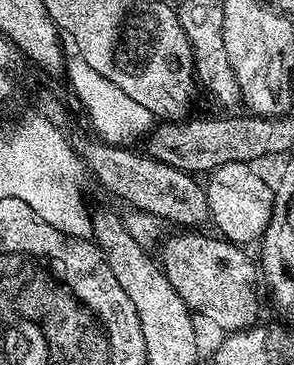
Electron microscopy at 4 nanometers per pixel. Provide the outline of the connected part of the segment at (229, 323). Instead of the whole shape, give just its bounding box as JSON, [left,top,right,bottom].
[160,232,260,334]

